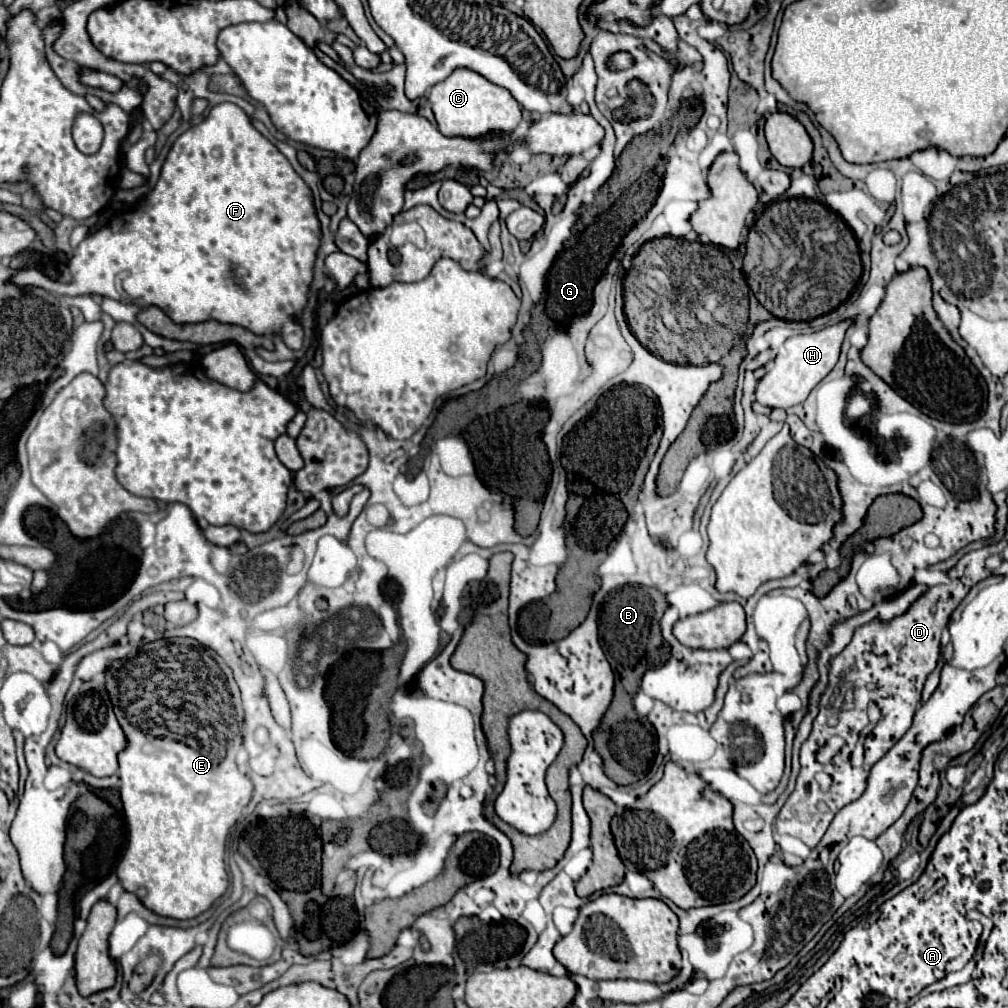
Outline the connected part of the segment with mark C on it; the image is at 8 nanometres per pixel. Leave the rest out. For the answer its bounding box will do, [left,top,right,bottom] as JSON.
[427,67,521,137]

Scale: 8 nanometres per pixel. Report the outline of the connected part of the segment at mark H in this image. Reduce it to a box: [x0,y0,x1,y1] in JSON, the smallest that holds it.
[755,319,855,409]

